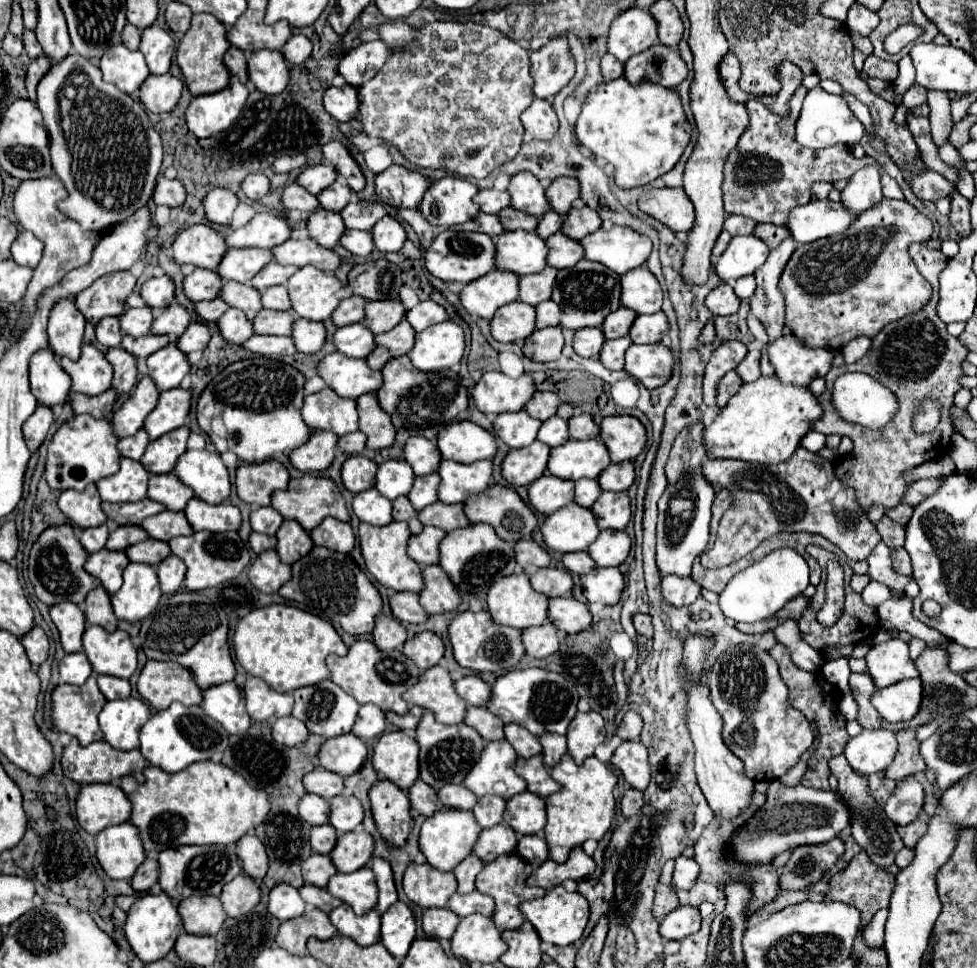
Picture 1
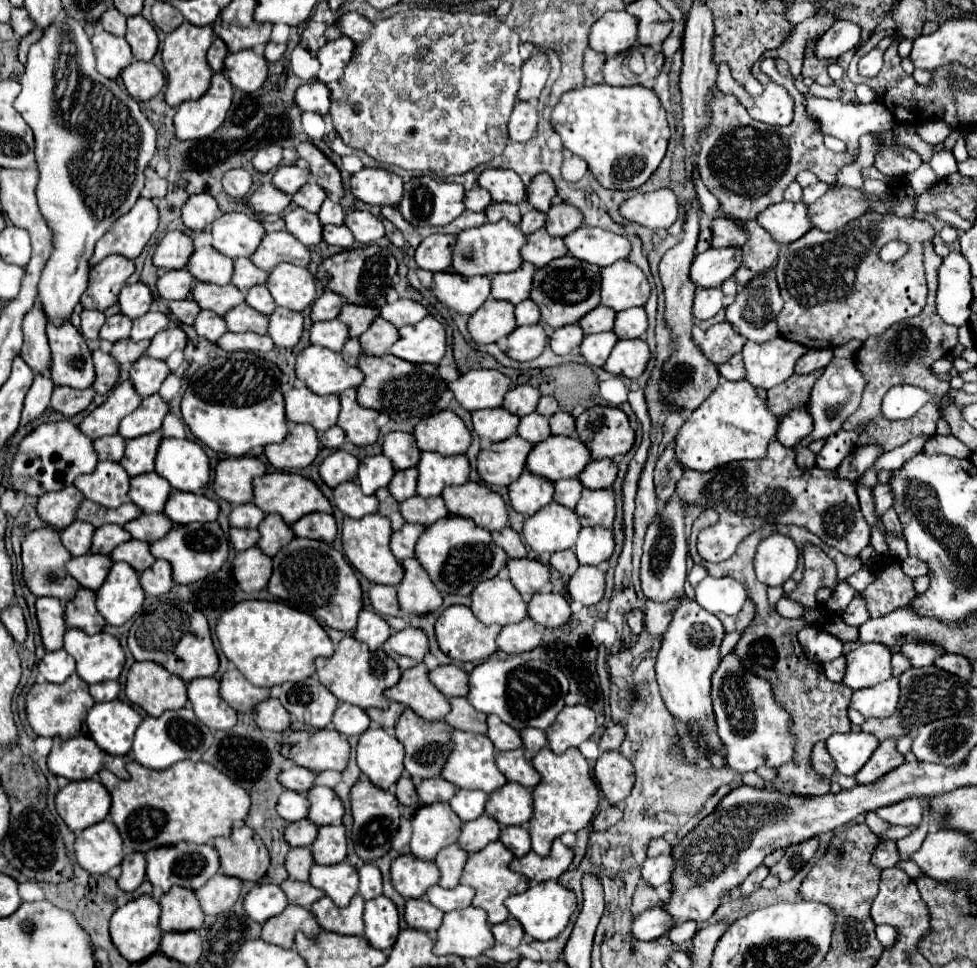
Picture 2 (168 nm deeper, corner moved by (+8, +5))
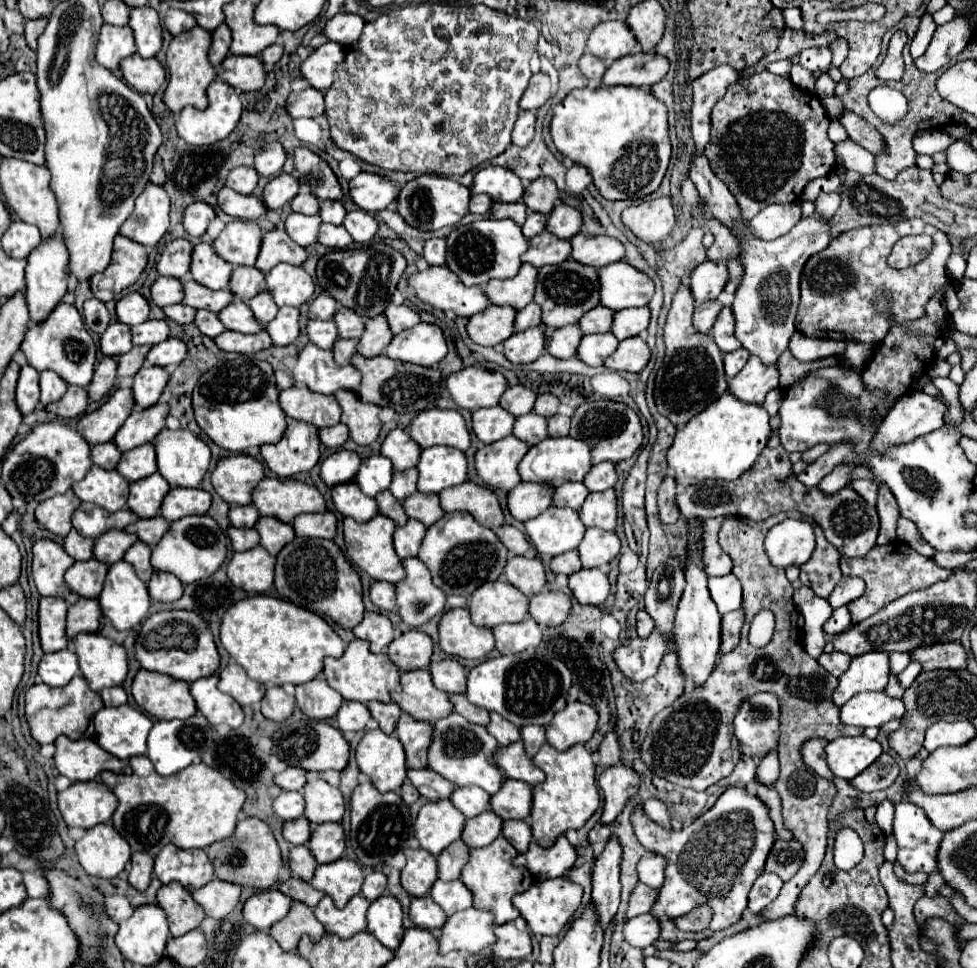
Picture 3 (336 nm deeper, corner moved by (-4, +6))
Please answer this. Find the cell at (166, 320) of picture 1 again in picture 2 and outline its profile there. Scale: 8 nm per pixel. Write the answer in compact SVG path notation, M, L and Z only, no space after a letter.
M147 312L143 318L133 320L133 328L131 328L131 340L139 342L139 340L151 340L157 332L165 330L169 324L167 316L163 312Z

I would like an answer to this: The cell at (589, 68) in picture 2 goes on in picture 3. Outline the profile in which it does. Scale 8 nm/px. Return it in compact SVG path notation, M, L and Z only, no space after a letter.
M585 53L579 61L579 67L583 71L585 77L589 79L595 79L595 81L601 81L603 79L603 73L607 69L607 65L603 61L599 61L597 57L591 57L591 53Z

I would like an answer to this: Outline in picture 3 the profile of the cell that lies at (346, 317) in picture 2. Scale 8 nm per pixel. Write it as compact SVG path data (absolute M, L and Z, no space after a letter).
M339 307L339 311L335 313L333 321L337 323L339 329L339 337L351 337L351 339L359 339L363 335L363 317L359 317L353 309L347 307Z

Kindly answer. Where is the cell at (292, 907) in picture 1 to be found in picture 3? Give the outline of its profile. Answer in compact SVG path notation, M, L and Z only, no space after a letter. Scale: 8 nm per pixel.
M277 887L257 891L243 905L243 917L255 929L265 929L281 921L291 909L291 897L281 893Z

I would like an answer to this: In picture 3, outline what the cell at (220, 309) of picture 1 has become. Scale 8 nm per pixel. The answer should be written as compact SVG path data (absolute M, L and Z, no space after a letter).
M177 303L177 305L169 305L163 309L165 315L177 323L193 323L195 321L195 309L191 309L189 305L183 305L183 303Z

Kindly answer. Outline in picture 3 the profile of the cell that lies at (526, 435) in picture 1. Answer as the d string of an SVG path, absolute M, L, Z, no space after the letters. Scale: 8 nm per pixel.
M501 405L489 409L477 409L473 413L473 431L483 443L495 443L503 437L509 437L513 423L515 417L503 411Z

